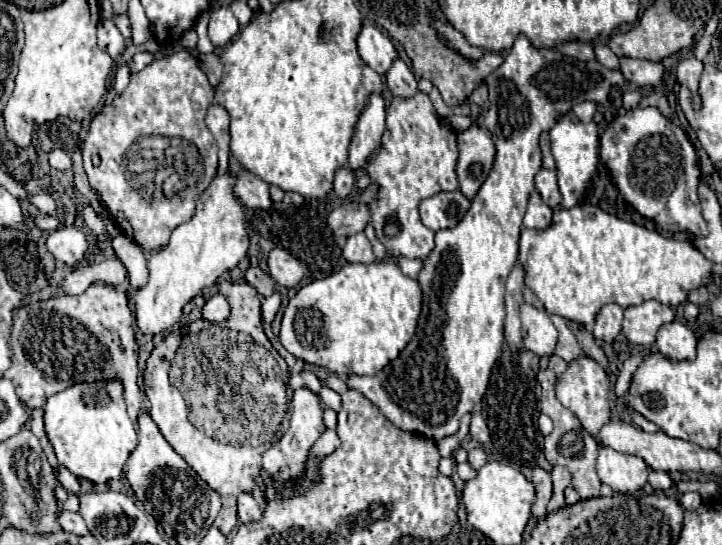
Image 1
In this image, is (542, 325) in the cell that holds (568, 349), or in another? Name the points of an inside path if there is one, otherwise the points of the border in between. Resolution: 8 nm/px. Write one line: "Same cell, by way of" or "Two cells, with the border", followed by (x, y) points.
Two cells, with the border (550, 315), (550, 318), (552, 319), (554, 326), (558, 329), (559, 334), (558, 343), (554, 355)

